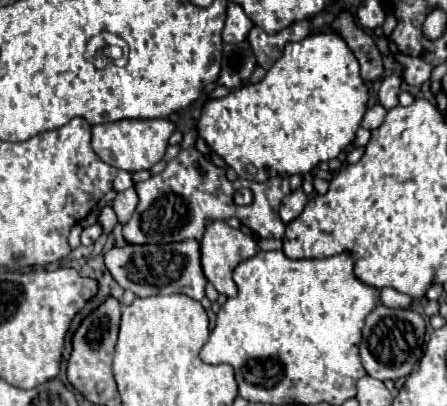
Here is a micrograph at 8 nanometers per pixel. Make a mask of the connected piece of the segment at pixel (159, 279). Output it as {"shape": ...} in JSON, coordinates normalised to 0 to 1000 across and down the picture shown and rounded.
{"shape":[[[438,589],[367,603],[273,603],[233,623],[233,653],[273,712],[291,712],[304,732],[412,722],[438,741],[456,732],[461,682],[447,653],[447,599]]]}

